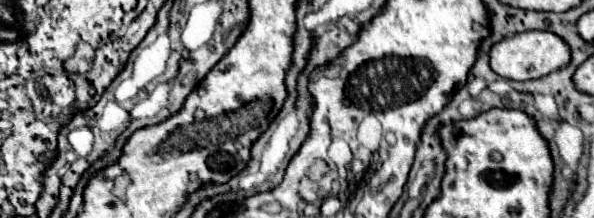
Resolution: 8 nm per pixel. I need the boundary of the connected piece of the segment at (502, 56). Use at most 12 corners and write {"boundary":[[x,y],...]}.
{"boundary":[[526,31],[490,49],[492,69],[514,81],[570,63],[556,33]]}

